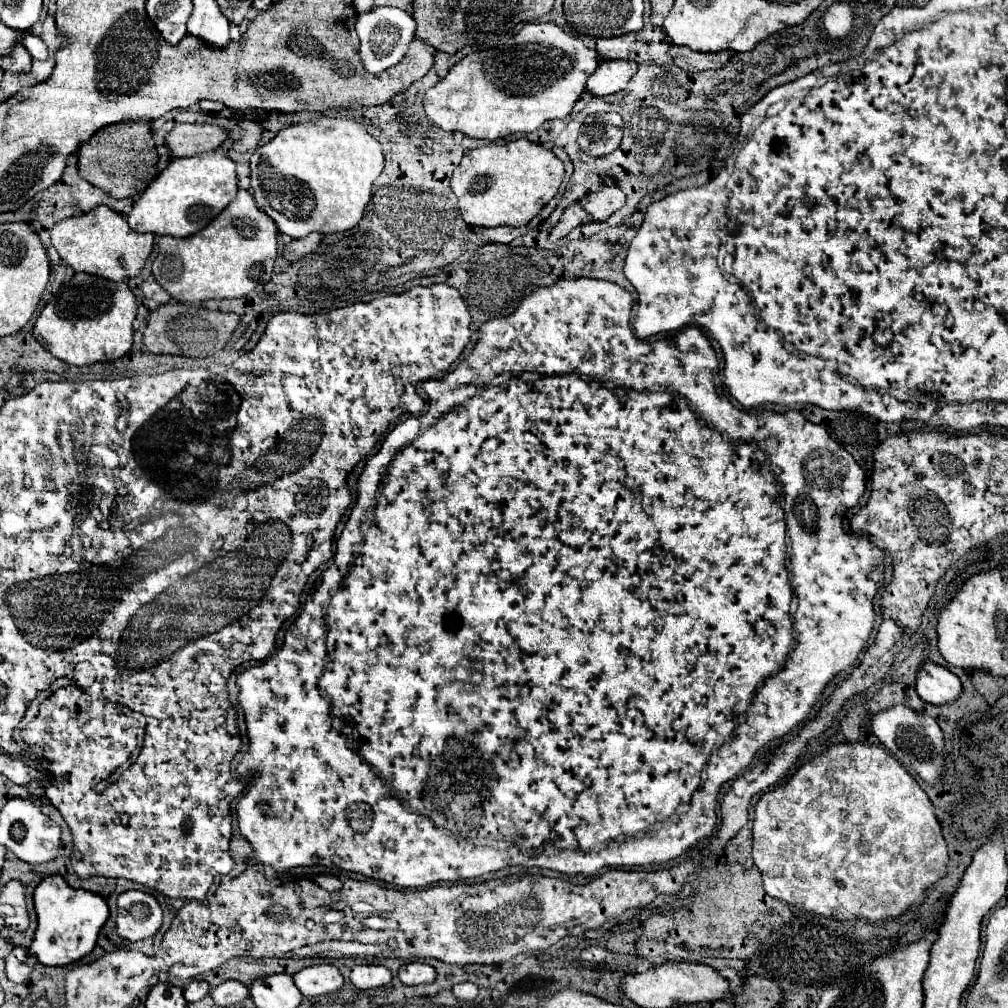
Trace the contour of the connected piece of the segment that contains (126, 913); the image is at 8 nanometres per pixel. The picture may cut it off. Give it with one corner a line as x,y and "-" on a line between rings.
128,890
118,896
116,932
126,940
144,940
158,932
162,924
162,908
152,894

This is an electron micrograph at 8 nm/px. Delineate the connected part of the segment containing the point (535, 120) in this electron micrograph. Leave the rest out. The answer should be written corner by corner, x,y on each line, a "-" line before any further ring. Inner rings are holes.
526,24
508,46
476,52
458,62
444,82
428,90
424,110
442,130
462,132
470,138
500,140
514,134
536,132
546,120
566,118
572,112
580,94
586,90
588,76
600,62
602,56
596,48
570,36
558,24
-
482,54
496,54
496,58
482,60

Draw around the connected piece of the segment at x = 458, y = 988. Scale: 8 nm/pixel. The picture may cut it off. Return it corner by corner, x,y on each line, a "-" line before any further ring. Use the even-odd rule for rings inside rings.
462,982
462,984
452,986
452,994
458,1000
474,1000
478,996
478,986
472,982

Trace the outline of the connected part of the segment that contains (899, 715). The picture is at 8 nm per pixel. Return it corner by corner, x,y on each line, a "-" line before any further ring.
902,704
882,710
870,720
876,738
910,770
914,770
922,780
936,784
944,774
944,736
934,718
914,712

